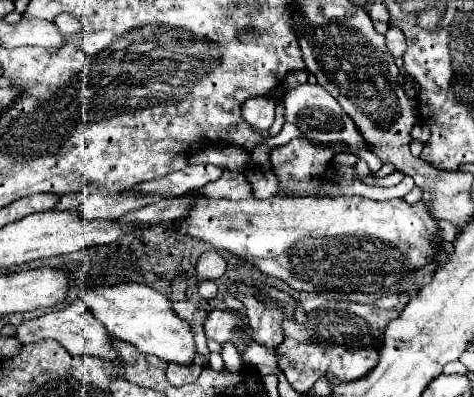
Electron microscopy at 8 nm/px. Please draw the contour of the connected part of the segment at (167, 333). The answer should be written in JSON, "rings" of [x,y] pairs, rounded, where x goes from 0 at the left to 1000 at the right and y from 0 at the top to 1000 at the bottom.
{"rings":[[[251,713],[251,718],[196,718],[169,725],[169,753],[179,758],[196,793],[226,819],[226,834],[276,869],[297,889],[331,894],[335,904],[395,919],[411,904],[411,854],[395,809],[378,804],[365,783],[365,763],[297,713]]]}

